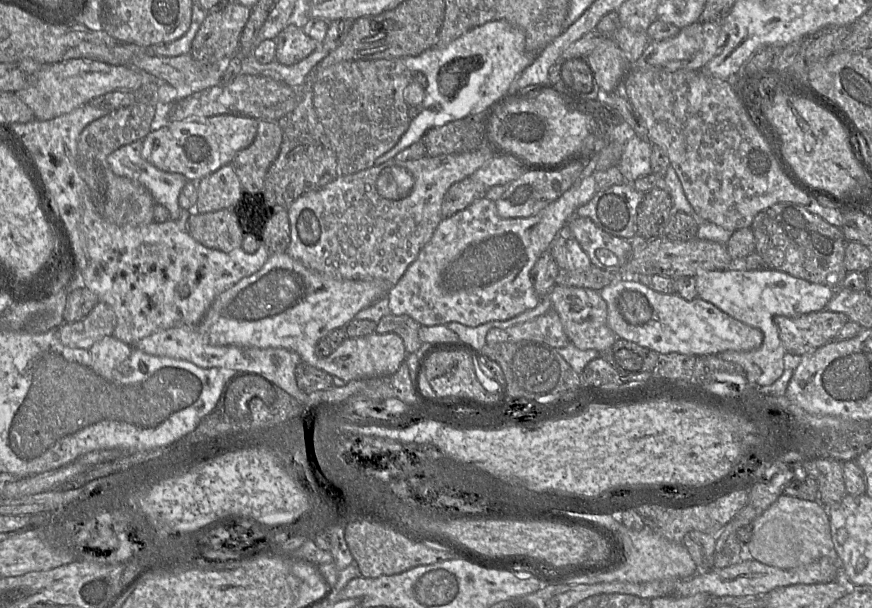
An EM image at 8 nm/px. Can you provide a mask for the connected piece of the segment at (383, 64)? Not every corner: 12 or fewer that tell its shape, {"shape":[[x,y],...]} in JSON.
{"shape":[[401,59],[343,61],[313,84],[339,175],[409,128]]}

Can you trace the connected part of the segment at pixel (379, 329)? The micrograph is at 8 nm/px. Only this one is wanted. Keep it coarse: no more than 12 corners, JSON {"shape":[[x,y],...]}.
{"shape":[[389,314],[375,332],[399,335],[407,353],[422,345],[420,324],[408,315]]}

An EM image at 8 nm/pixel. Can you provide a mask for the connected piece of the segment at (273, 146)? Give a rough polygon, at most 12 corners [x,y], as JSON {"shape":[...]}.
{"shape":[[258,121],[231,161],[244,192],[261,193],[282,143],[278,122]]}

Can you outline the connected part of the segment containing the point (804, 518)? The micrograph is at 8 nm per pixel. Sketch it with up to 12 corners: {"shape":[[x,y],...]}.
{"shape":[[781,494],[745,556],[781,569],[838,562],[828,510]]}

